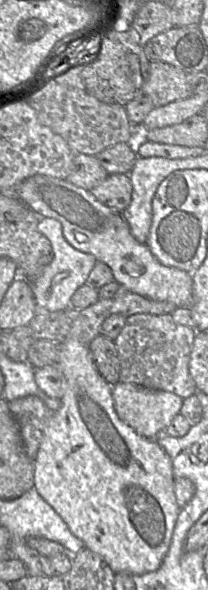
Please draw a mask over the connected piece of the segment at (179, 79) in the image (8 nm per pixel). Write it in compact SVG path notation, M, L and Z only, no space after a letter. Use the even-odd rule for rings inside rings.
M150 61L148 79L143 95L150 98L154 107L165 106L192 96L187 74L181 69L161 61Z

